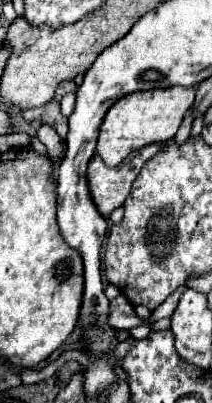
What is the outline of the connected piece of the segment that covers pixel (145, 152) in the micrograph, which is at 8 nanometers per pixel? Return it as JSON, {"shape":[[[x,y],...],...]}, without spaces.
{"shape":[[[164,142],[144,146],[136,152],[132,152],[116,168],[108,168],[98,154],[92,156],[92,162],[88,164],[86,178],[88,178],[90,196],[92,196],[98,212],[104,218],[108,218],[108,214],[114,208],[124,204],[124,200],[128,198],[128,194],[132,190],[132,182],[136,180],[136,176],[138,176],[140,168],[144,166],[144,162],[148,162],[160,150],[164,150]]]}

